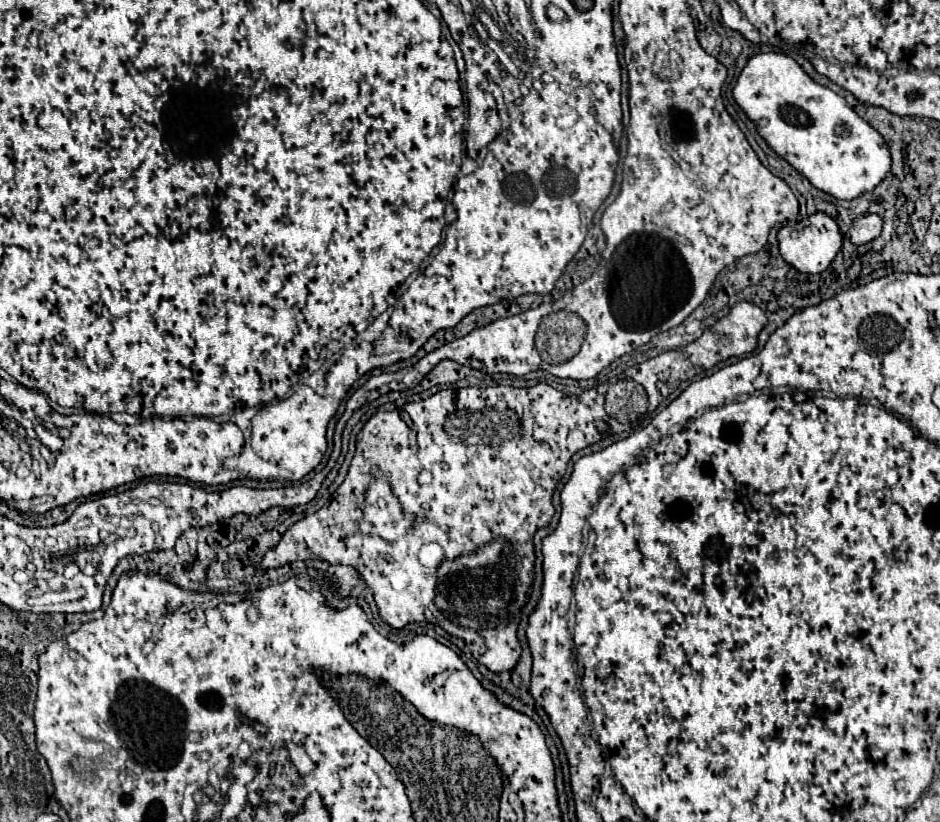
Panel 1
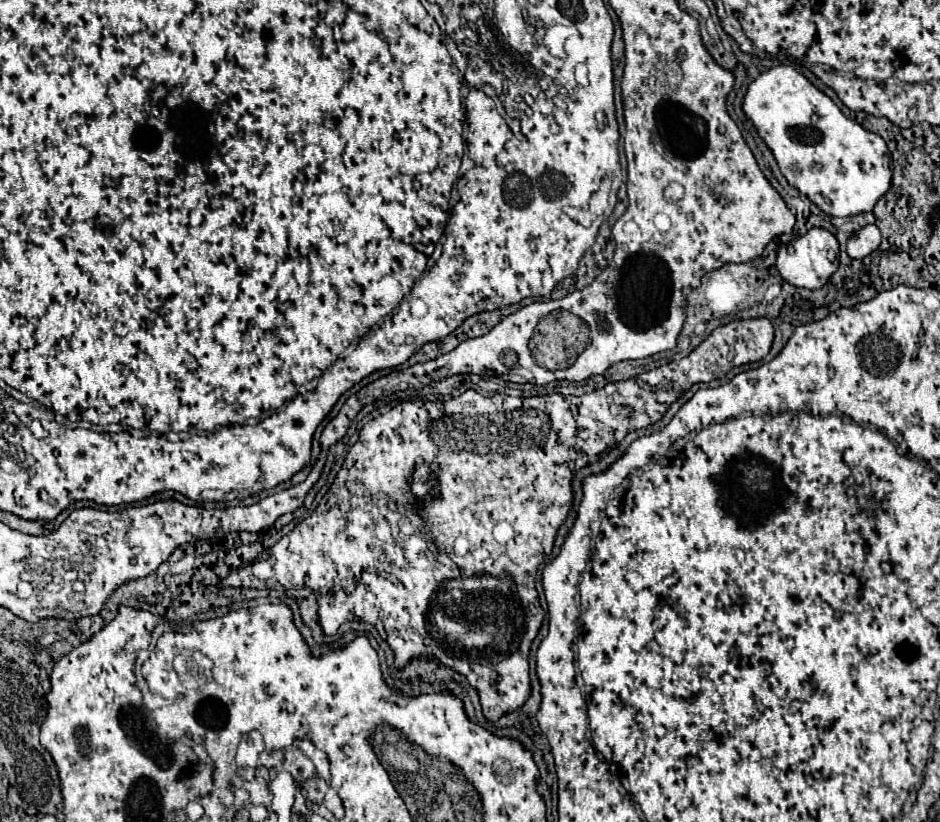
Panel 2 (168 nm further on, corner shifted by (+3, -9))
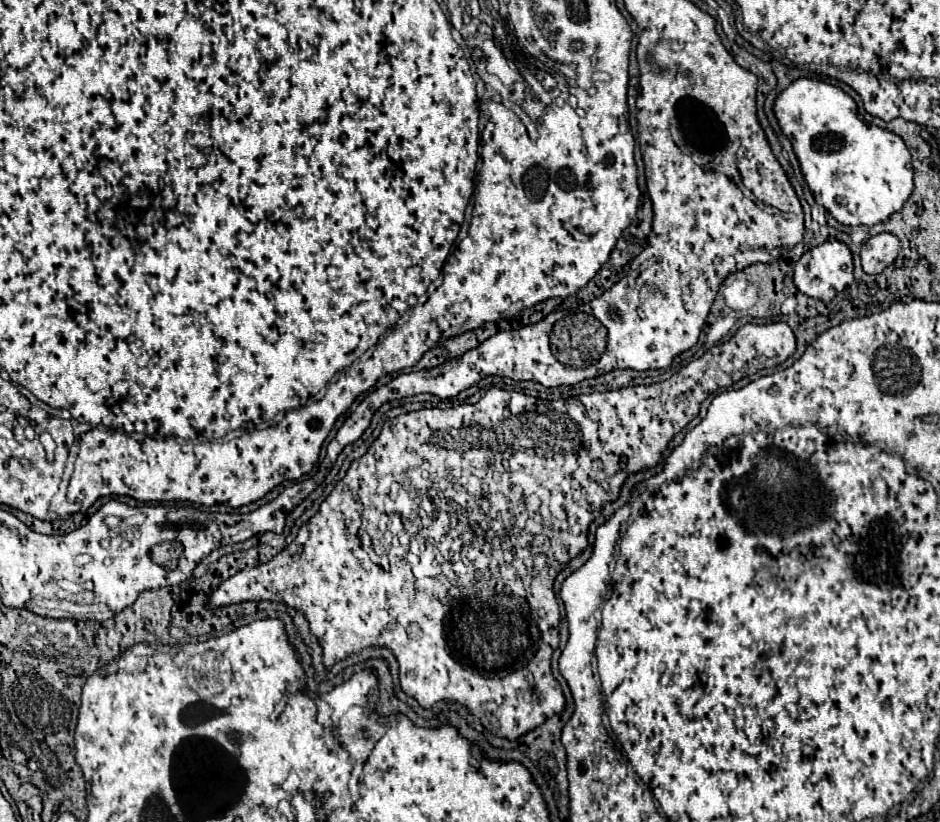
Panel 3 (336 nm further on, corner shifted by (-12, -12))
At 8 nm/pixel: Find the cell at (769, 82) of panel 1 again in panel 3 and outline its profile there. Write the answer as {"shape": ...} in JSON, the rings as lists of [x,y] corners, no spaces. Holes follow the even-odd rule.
{"shape":[[[798,77],[774,101],[774,115],[790,139],[800,161],[802,175],[818,205],[826,207],[830,215],[842,225],[876,225],[886,221],[894,211],[900,211],[912,193],[912,157],[904,141],[876,125],[868,125],[858,117],[858,107],[850,95],[826,81]]]}

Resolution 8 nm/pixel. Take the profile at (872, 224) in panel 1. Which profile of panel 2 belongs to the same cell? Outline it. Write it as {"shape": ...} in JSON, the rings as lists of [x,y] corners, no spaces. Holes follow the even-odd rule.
{"shape":[[[865,226],[857,230],[847,242],[847,254],[851,258],[865,258],[881,244],[881,232],[877,226]]]}

